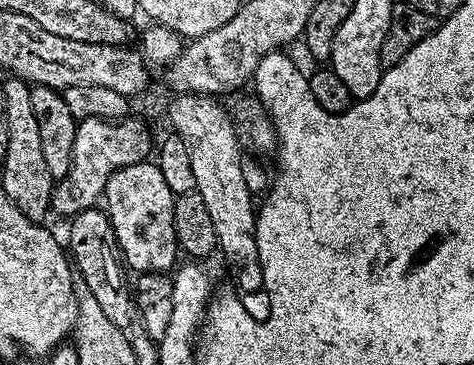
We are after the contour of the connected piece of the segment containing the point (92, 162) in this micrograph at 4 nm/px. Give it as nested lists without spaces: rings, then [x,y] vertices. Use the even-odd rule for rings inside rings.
[[[126,117],[122,120],[105,120],[100,118],[86,118],[79,120],[79,123],[76,126],[76,133],[75,133],[75,139],[74,139],[74,153],[71,154],[71,165],[70,165],[70,172],[67,173],[66,177],[62,180],[59,180],[54,186],[52,190],[52,211],[55,214],[60,215],[68,215],[67,217],[74,217],[77,212],[88,210],[92,206],[95,206],[102,198],[104,194],[104,189],[106,187],[106,181],[109,180],[109,177],[113,175],[114,172],[116,172],[120,168],[125,168],[126,165],[134,165],[138,163],[145,162],[151,155],[149,155],[151,149],[153,152],[154,149],[154,143],[152,147],[152,137],[150,135],[150,131],[147,127],[147,125],[138,120],[138,119],[132,119],[133,117]]]

